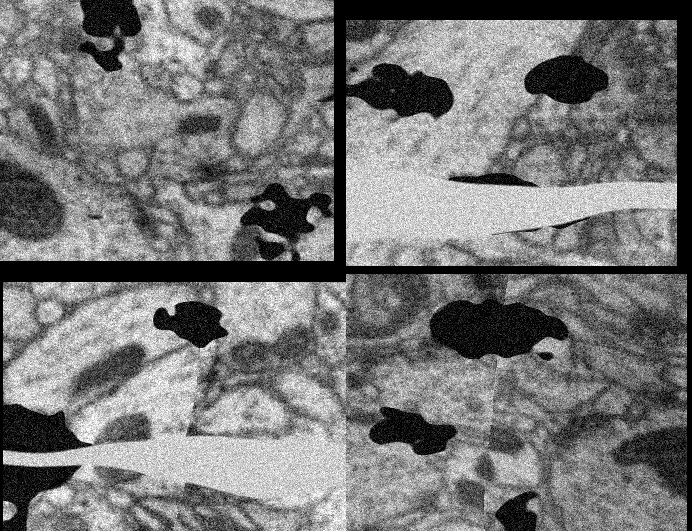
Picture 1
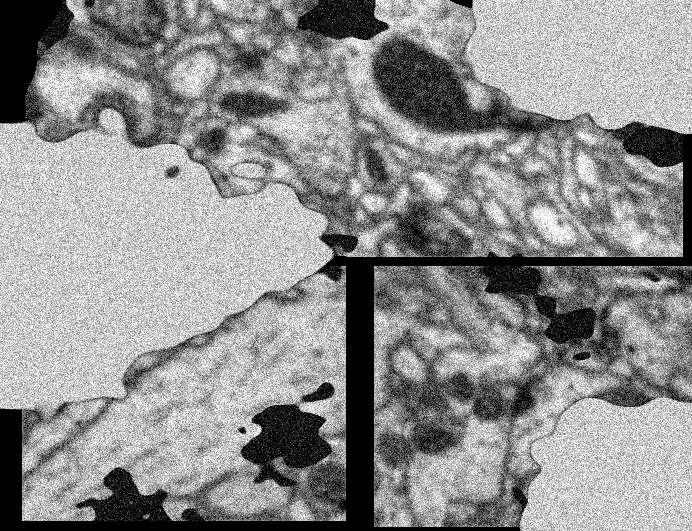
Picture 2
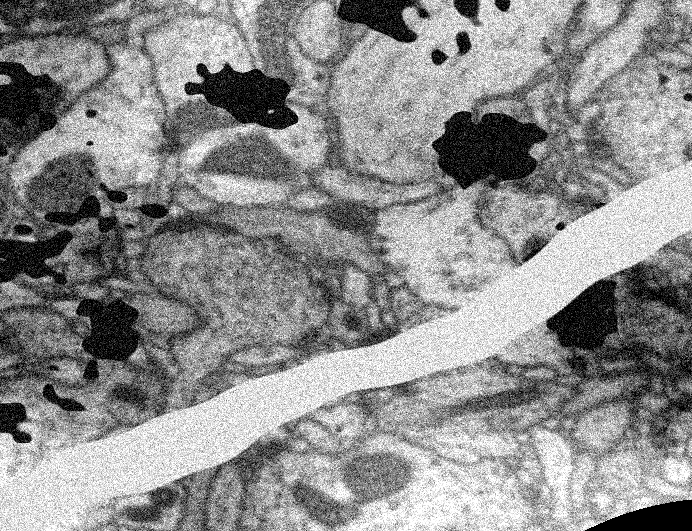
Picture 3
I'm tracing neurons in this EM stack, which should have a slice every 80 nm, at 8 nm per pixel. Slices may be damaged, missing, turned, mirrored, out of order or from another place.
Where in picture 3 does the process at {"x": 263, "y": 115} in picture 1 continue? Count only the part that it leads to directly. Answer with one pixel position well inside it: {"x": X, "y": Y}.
{"x": 599, "y": 428}

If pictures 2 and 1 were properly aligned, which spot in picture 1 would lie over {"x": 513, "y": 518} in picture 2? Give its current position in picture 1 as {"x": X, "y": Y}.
{"x": 186, "y": 292}

